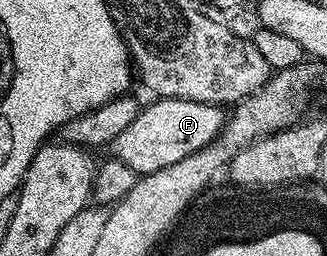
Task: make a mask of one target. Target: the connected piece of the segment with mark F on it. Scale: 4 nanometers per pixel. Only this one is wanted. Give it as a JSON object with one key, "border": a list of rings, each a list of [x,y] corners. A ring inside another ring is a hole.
{"border":[[[160,98],[154,99],[152,102],[154,104],[149,104],[146,108],[144,105],[138,111],[135,122],[131,122],[131,126],[127,126],[127,130],[123,130],[123,134],[119,134],[119,138],[115,138],[111,145],[112,159],[122,160],[127,166],[131,166],[131,170],[135,170],[138,177],[151,174],[155,170],[163,170],[163,166],[171,166],[191,154],[203,150],[225,127],[226,109],[216,104],[187,102],[186,100],[162,100]]]}

